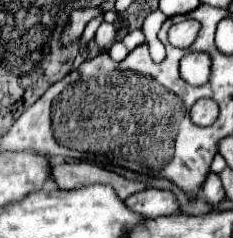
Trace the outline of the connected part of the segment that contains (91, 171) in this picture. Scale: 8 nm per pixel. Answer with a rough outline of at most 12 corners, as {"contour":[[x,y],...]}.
{"contour":[[90,162],[52,168],[62,190],[108,184],[126,200],[148,186]]}

